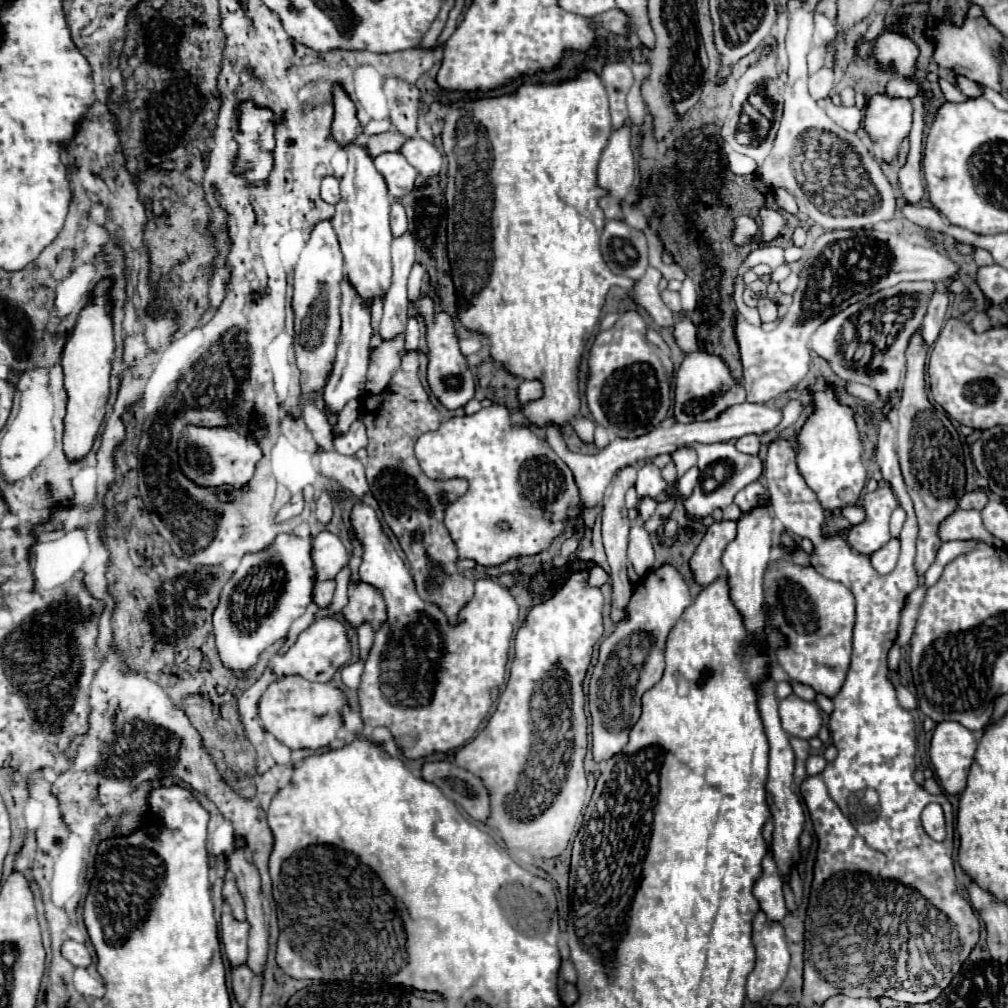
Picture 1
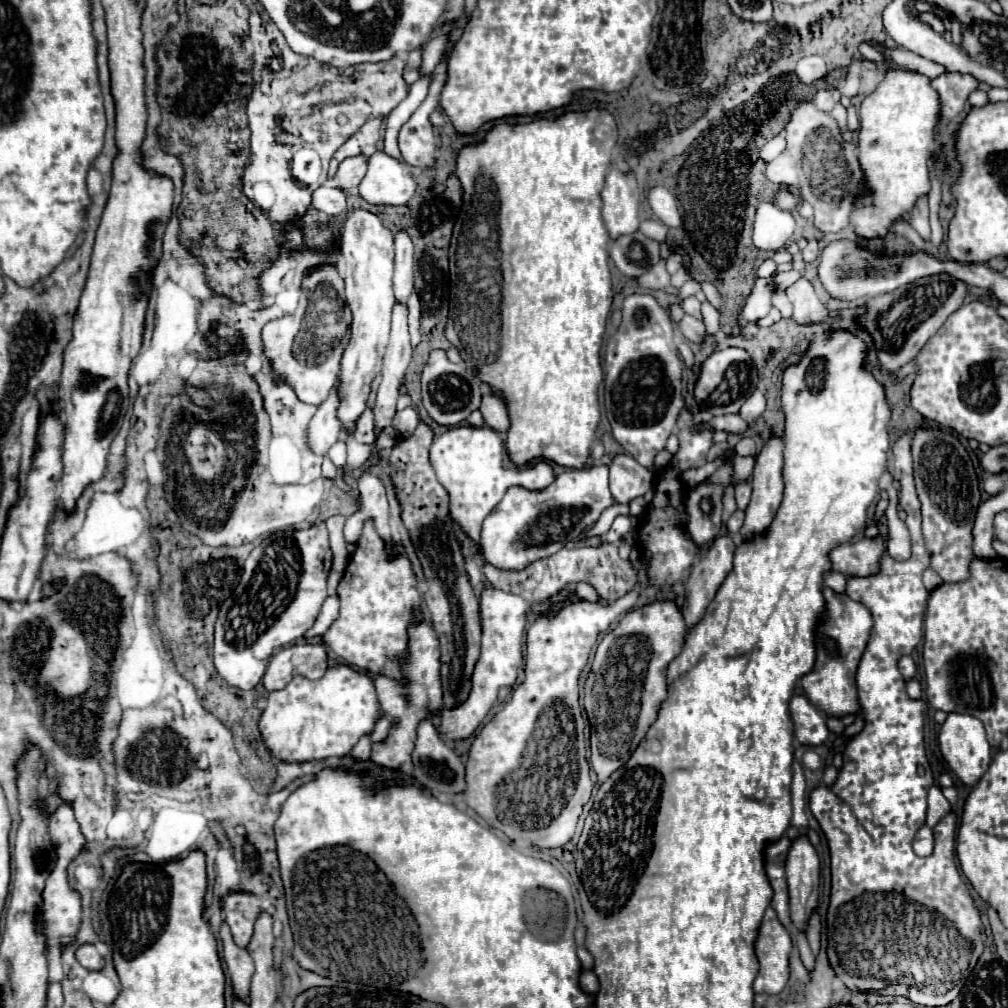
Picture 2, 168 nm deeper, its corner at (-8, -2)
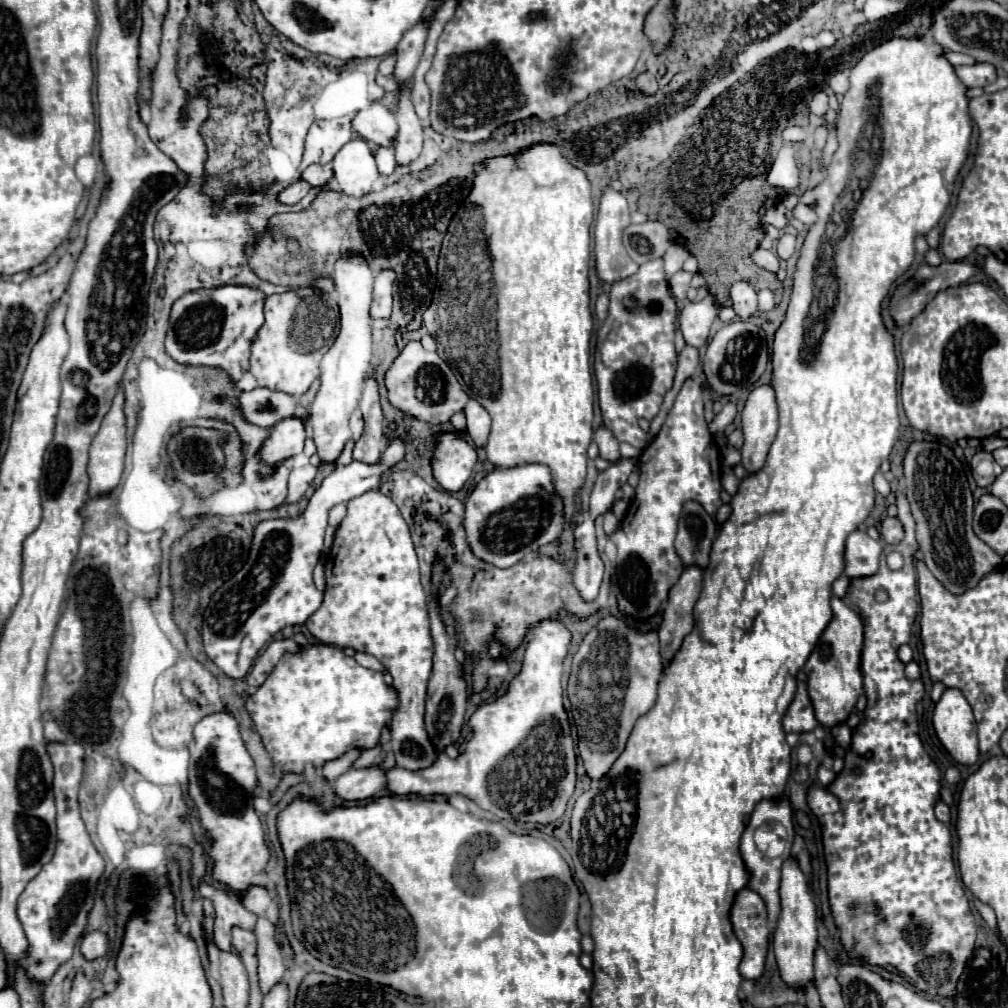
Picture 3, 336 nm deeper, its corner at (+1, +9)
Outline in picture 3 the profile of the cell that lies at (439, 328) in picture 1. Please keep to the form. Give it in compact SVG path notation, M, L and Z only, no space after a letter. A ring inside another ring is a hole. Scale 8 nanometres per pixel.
M418 341L408 343L396 357L394 365L386 373L386 387L394 407L426 423L446 423L456 411L464 409L468 401L468 395L458 383L450 365L438 353L426 351Z

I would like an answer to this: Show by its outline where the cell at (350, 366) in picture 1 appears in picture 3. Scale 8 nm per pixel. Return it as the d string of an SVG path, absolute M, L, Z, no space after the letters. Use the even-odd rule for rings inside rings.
M308 411L300 413L298 417L286 417L278 425L272 427L264 447L260 449L260 459L268 463L278 463L288 457L302 453L306 443L306 423L310 421Z

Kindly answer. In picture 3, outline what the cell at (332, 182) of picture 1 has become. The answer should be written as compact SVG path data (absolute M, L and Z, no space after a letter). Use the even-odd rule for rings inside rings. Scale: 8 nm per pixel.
M300 179L298 183L290 185L288 189L284 189L284 191L280 193L280 201L282 201L282 203L298 203L310 189L312 189L312 185L310 185L308 181Z

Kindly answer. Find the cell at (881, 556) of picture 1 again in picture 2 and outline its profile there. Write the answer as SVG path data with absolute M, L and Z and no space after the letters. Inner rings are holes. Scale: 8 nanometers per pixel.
M889 484L889 508L887 508L887 520L889 520L889 536L887 536L887 554L895 560L907 560L911 556L911 538L909 530L903 520L897 516L897 490Z

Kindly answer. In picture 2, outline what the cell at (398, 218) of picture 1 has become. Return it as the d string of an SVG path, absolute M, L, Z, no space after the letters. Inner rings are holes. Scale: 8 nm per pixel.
M407 232L395 234L395 276L393 290L395 300L405 304L413 292L413 244Z

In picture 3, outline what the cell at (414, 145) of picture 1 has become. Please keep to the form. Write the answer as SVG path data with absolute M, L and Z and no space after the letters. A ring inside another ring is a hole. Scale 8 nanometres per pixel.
M374 103L372 107L360 111L354 117L352 127L366 141L384 147L396 147L396 135L398 135L396 117L392 111L386 111L386 107L380 103Z

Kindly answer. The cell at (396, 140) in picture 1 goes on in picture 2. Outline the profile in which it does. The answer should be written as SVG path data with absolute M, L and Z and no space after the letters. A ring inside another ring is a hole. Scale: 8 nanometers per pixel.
M365 154L355 156L355 158L347 158L339 164L335 180L343 192L349 192L351 188L355 188L361 182L361 178L365 176L365 170L367 170L367 156Z

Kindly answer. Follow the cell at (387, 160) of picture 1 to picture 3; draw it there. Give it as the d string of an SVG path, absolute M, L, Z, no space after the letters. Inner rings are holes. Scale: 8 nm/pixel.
M360 137L352 139L336 153L332 169L338 189L350 197L362 197L370 193L374 183L380 179L370 145Z

